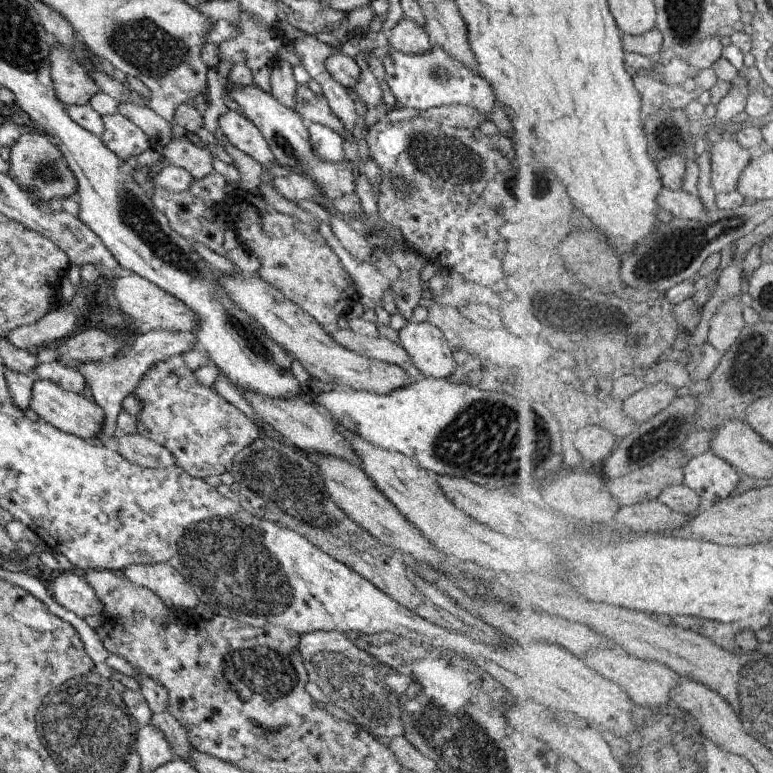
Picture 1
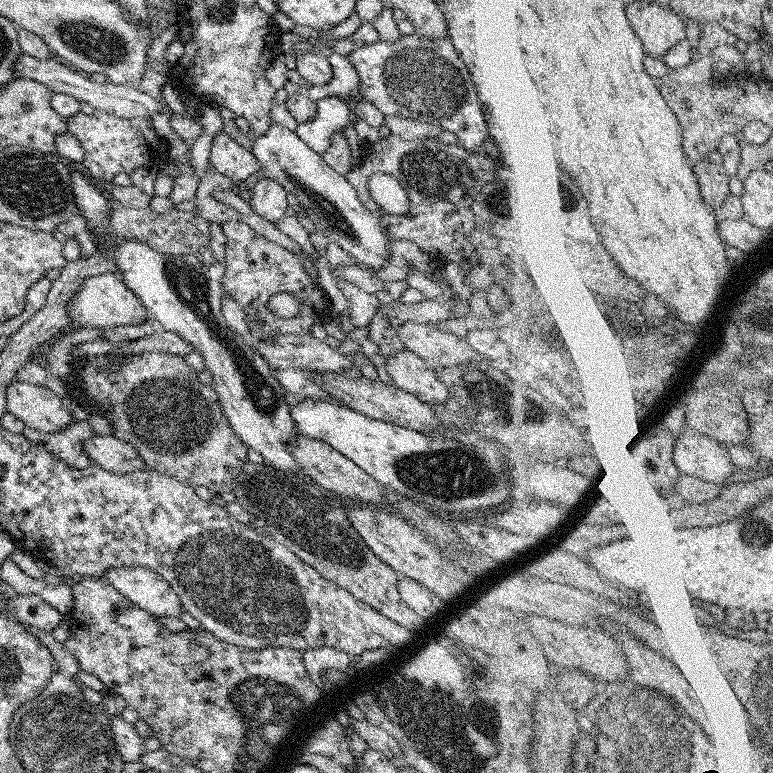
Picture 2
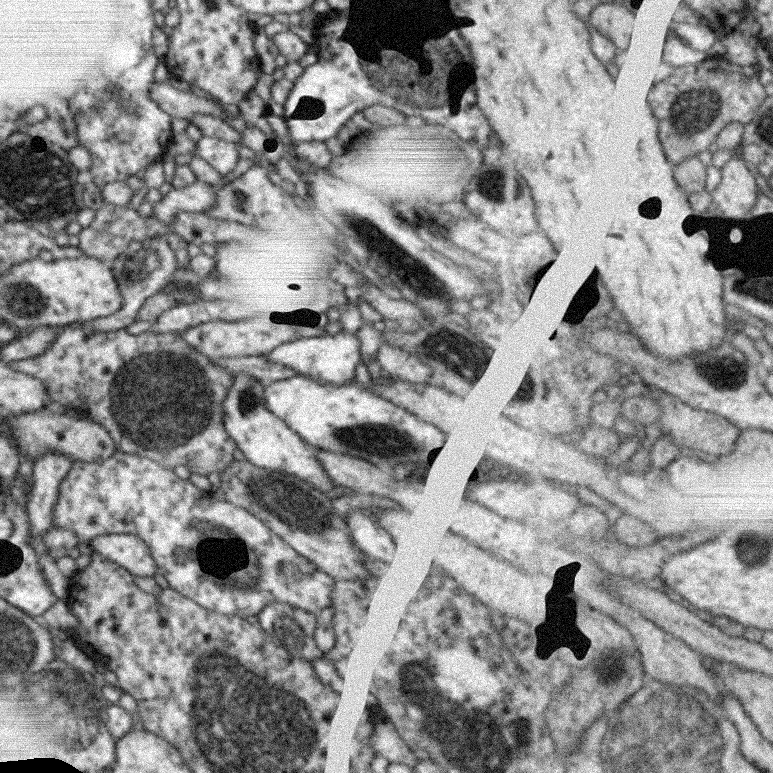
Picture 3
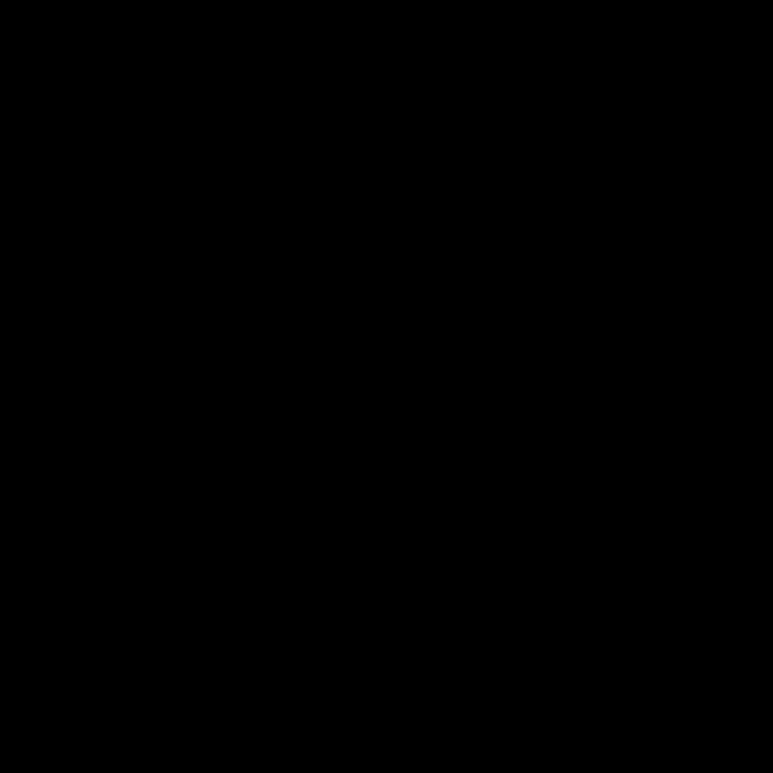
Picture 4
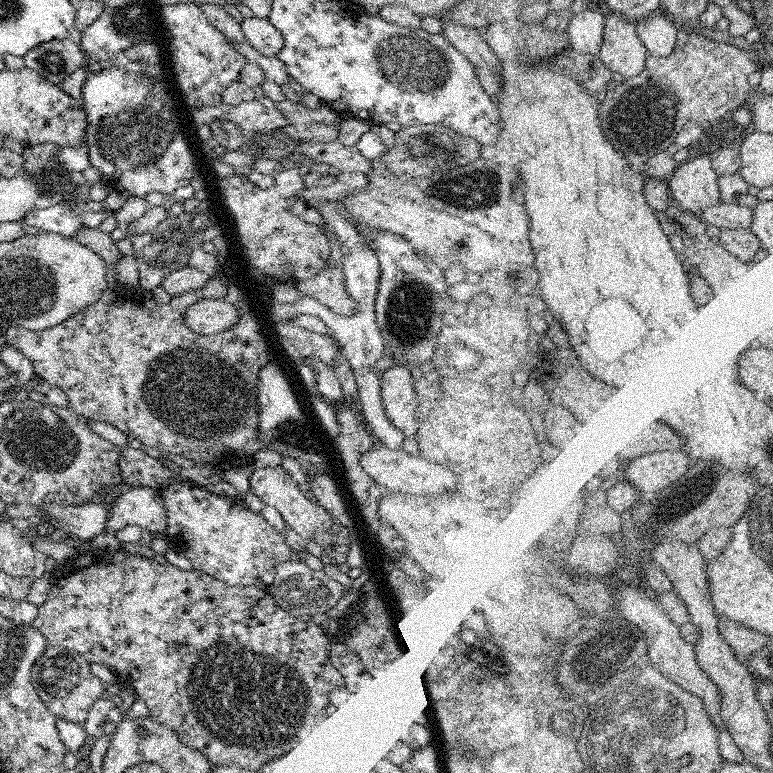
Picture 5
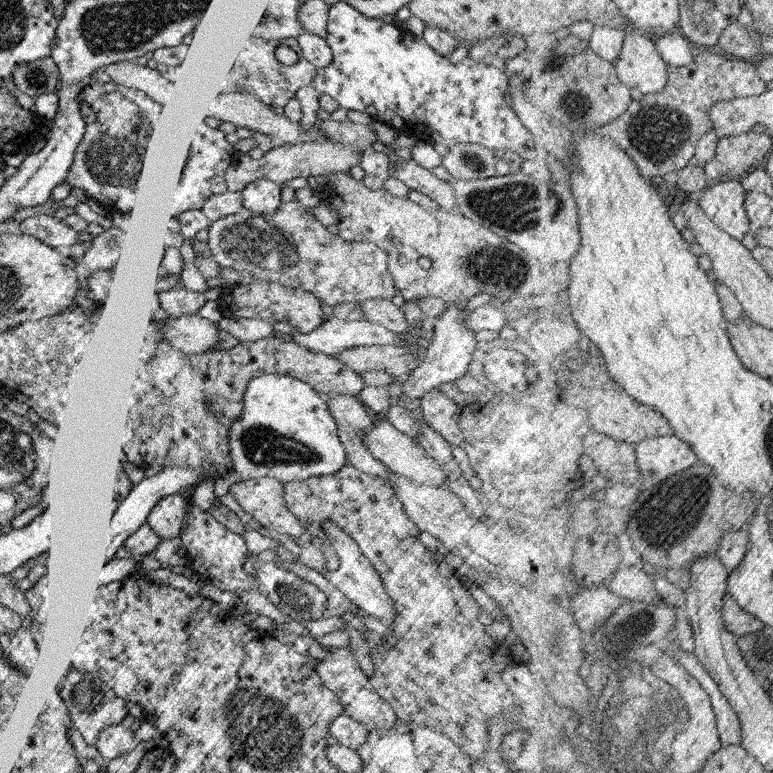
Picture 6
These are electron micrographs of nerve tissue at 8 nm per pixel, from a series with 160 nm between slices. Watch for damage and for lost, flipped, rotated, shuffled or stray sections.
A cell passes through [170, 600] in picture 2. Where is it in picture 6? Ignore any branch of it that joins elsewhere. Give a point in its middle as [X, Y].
[167, 517]

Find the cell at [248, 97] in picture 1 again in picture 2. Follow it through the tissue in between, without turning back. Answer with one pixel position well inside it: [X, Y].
[323, 195]

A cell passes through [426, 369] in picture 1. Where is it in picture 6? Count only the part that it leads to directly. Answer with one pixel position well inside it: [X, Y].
[437, 409]

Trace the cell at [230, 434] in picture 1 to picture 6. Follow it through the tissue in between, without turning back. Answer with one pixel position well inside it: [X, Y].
[158, 406]

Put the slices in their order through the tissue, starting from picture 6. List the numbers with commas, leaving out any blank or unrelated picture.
6, 5, 3, 2, 1

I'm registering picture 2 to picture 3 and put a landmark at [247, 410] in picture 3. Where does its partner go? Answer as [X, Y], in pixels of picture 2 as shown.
[260, 431]

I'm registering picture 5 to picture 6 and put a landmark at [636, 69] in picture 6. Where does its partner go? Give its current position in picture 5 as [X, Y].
[617, 62]

